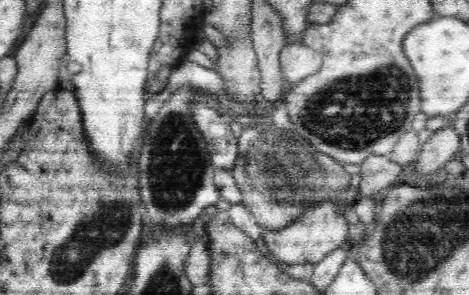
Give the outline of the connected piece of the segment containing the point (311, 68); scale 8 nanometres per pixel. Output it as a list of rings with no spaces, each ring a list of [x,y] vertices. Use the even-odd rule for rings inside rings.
[[[302,42],[286,45],[279,56],[279,65],[285,82],[297,83],[318,72],[324,63],[323,59],[320,52],[308,48]]]

